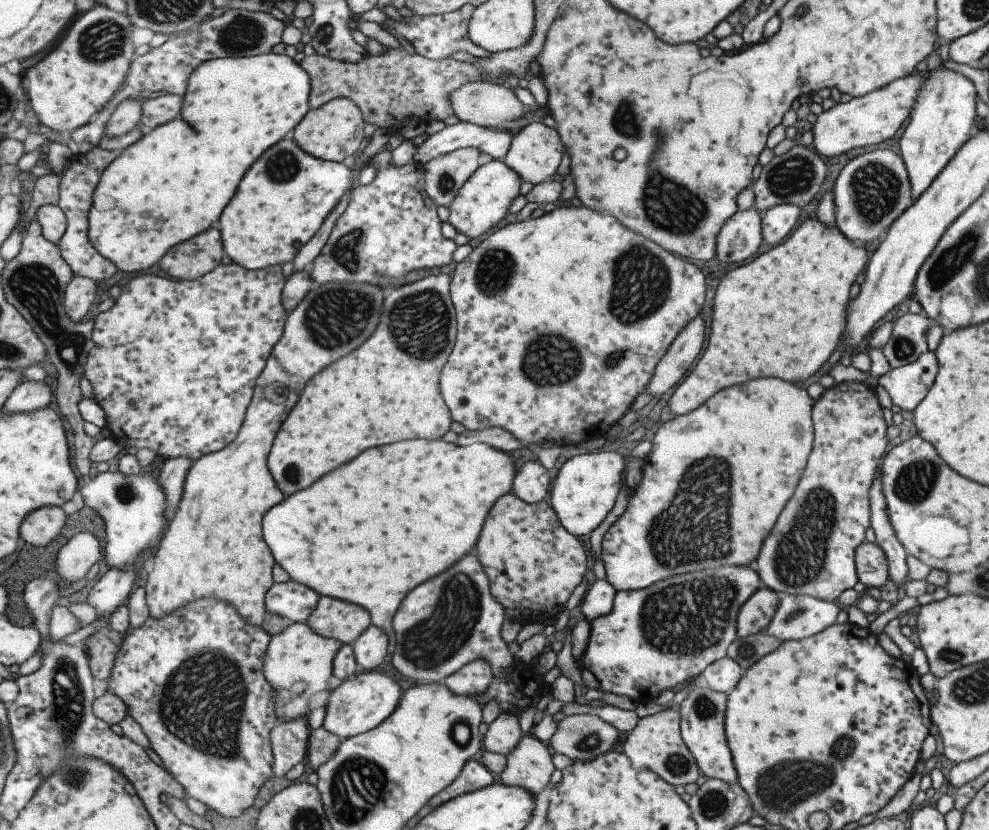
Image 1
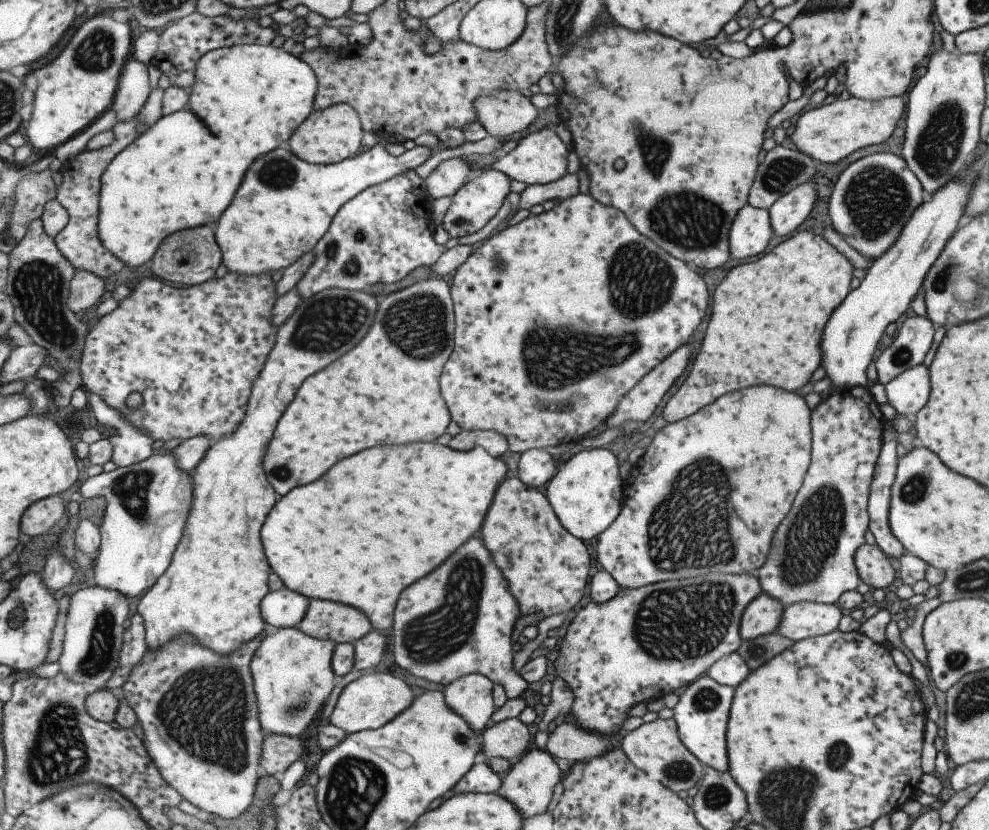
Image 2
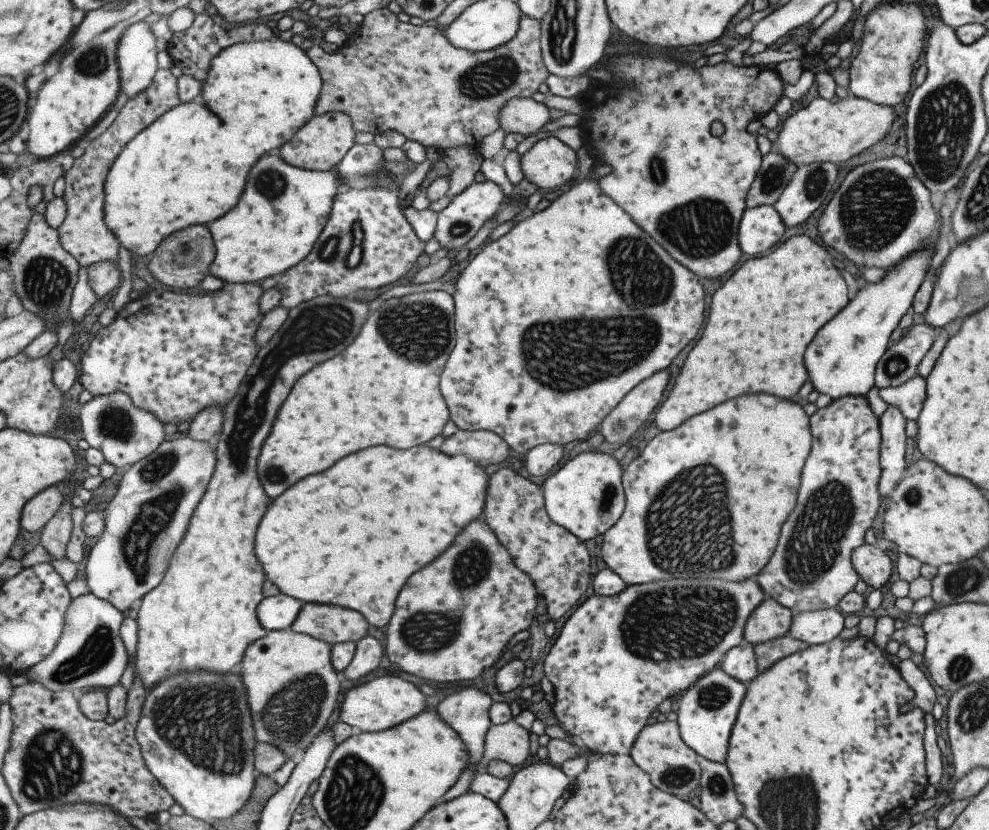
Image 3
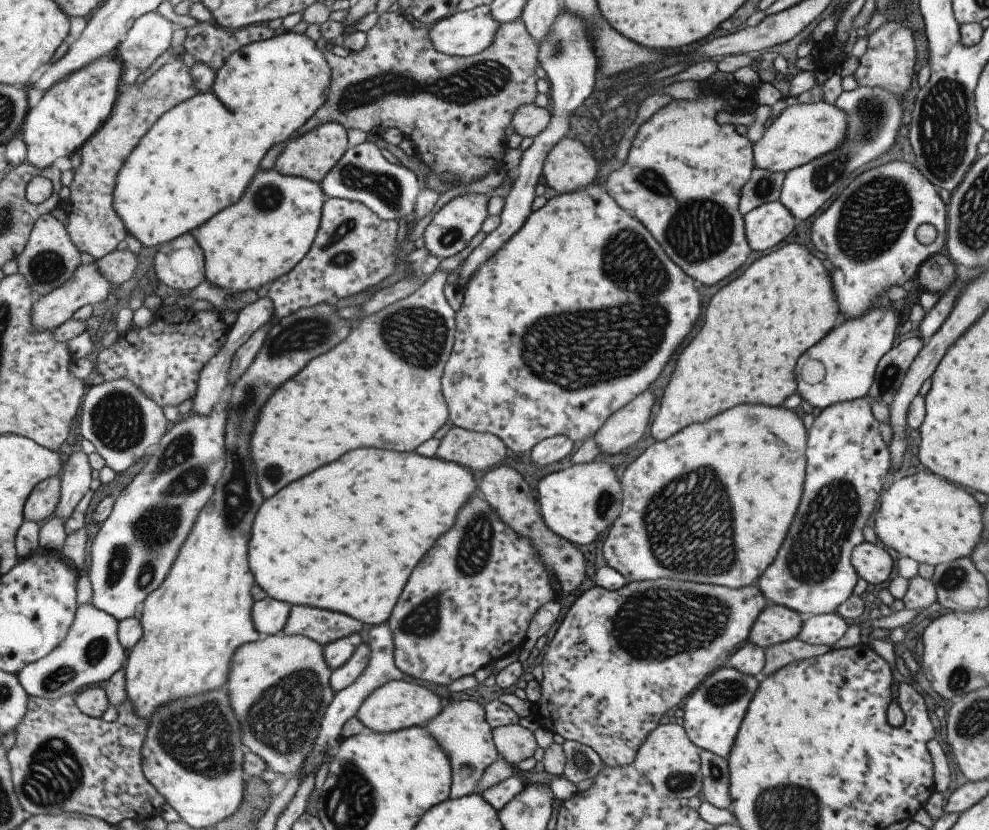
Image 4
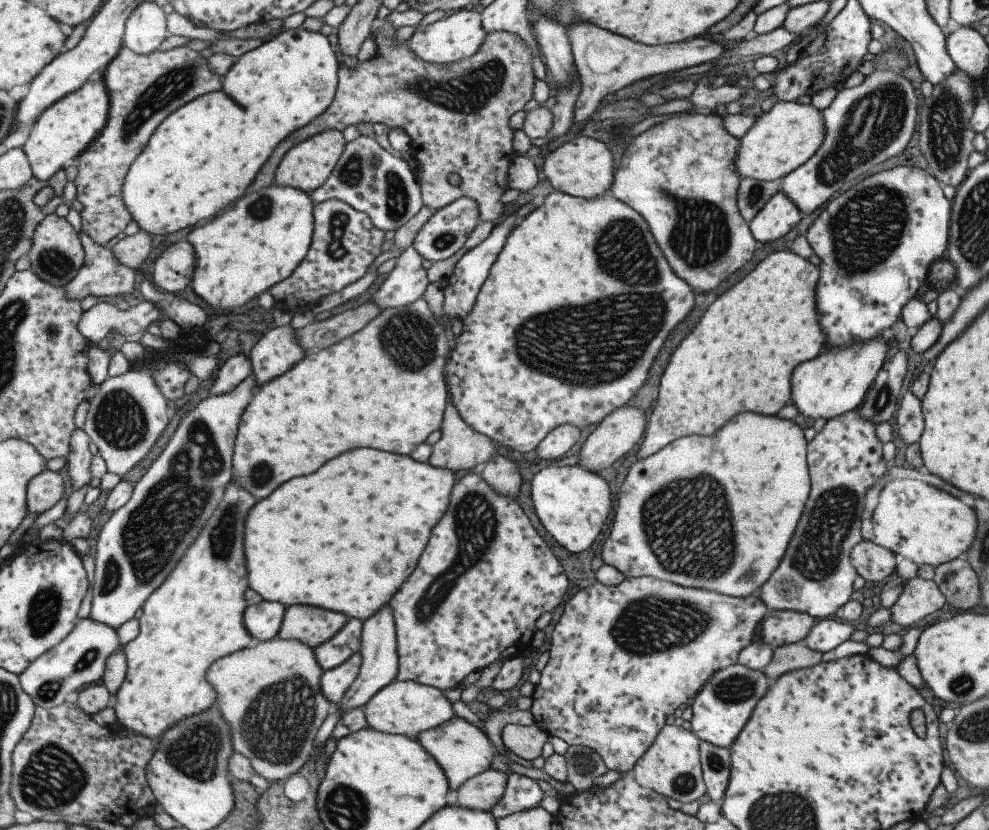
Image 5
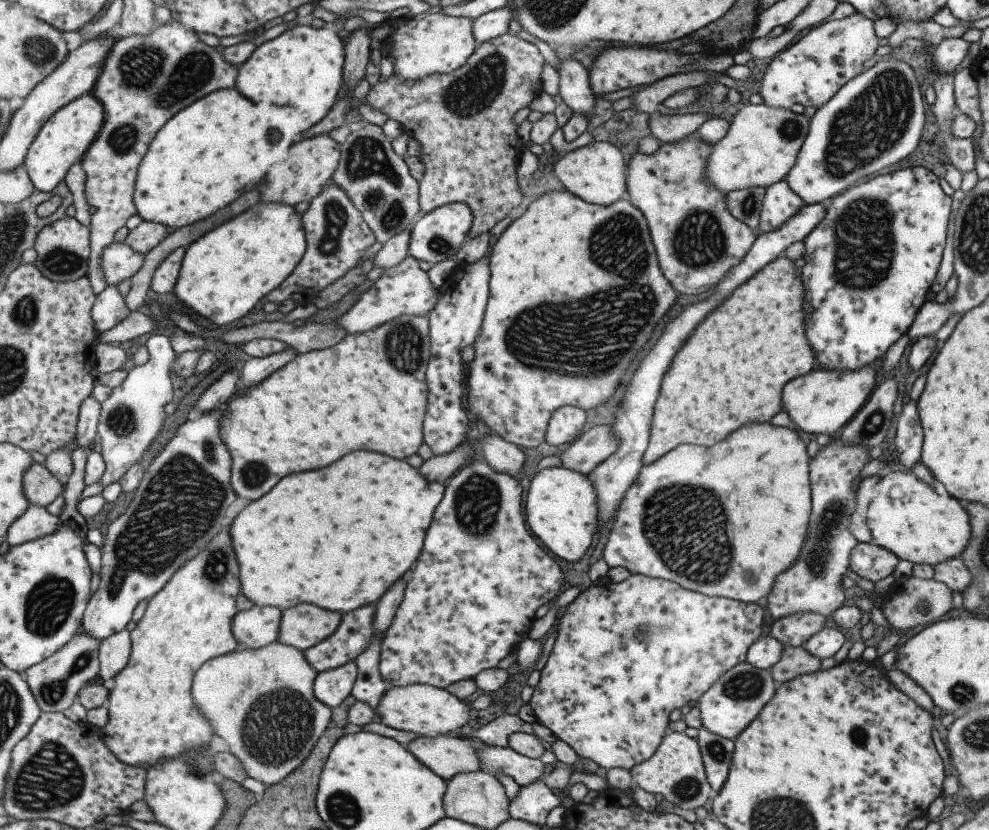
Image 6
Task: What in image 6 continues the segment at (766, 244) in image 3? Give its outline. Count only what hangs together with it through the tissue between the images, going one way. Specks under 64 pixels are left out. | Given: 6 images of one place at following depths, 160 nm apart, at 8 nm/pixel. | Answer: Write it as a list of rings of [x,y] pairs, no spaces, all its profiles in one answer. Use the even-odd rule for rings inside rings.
[[[784,180],[769,185],[760,206],[759,233],[774,231],[804,205]]]

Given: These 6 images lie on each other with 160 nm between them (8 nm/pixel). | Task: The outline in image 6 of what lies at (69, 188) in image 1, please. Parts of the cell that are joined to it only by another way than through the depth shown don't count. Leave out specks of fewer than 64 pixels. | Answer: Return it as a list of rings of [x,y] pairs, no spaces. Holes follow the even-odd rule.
[[[175,19],[166,25],[158,27],[148,36],[137,35],[124,37],[113,45],[110,56],[104,62],[102,74],[98,78],[93,90],[95,96],[106,107],[106,122],[98,140],[91,145],[82,158],[82,165],[86,172],[85,198],[95,212],[87,220],[91,231],[92,255],[88,277],[94,284],[94,291],[99,296],[107,287],[104,270],[101,268],[103,250],[109,248],[115,240],[115,234],[127,226],[129,218],[137,214],[133,192],[137,180],[137,168],[145,158],[149,144],[157,136],[157,132],[183,108],[191,106],[200,98],[221,89],[232,89],[238,80],[239,68],[226,61],[221,48],[209,47],[199,40],[199,36],[190,28]]]

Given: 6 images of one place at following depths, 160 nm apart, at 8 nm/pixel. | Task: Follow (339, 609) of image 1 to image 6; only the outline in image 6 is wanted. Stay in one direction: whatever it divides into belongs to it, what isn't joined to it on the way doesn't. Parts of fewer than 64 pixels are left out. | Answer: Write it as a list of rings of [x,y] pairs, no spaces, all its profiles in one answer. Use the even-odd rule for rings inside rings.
[[[303,603],[283,611],[279,641],[306,651],[335,634],[342,621],[341,613]]]

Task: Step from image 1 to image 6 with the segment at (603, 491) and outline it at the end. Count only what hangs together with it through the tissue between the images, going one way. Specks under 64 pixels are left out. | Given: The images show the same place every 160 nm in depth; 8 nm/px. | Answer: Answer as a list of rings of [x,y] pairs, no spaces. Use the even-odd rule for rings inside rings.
[[[563,467],[539,470],[530,480],[525,494],[525,521],[531,533],[549,552],[569,562],[575,562],[589,548],[596,532],[598,516],[596,490],[586,475]]]

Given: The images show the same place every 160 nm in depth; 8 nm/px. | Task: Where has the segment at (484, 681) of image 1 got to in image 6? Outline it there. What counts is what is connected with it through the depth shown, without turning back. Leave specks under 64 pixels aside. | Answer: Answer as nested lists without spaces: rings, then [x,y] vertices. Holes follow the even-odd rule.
[[[455,732],[416,737],[406,744],[406,749],[444,781],[480,768],[473,743]]]

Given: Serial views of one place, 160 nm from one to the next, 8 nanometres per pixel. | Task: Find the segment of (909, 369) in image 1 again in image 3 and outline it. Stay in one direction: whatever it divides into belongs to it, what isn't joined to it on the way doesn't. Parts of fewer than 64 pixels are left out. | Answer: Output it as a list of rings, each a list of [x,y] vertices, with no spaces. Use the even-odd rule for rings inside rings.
[[[915,374],[902,385],[880,388],[878,396],[883,402],[902,412],[907,420],[916,420],[926,397],[926,382]]]

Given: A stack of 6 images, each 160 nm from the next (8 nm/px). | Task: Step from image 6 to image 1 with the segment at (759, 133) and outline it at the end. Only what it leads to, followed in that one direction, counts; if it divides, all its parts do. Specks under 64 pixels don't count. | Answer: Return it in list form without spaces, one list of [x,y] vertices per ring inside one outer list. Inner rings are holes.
[[[907,75],[889,82],[885,86],[872,90],[860,97],[853,97],[846,103],[835,103],[826,111],[815,116],[811,131],[813,133],[812,150],[819,156],[837,156],[851,148],[859,146],[877,146],[879,142],[889,140],[907,120],[918,90],[924,83],[924,78],[917,75]]]

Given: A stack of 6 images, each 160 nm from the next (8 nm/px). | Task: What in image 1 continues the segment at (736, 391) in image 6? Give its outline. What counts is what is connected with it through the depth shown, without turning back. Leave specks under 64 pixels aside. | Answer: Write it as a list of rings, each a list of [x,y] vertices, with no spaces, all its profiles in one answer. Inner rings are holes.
[[[809,218],[787,235],[781,244],[725,273],[713,298],[707,346],[693,370],[673,390],[667,402],[670,412],[674,415],[687,414],[718,390],[747,380],[777,376],[787,382],[799,382],[815,374],[844,334],[849,288],[868,261],[865,249],[863,244],[845,238],[836,226],[827,226],[817,218]]]

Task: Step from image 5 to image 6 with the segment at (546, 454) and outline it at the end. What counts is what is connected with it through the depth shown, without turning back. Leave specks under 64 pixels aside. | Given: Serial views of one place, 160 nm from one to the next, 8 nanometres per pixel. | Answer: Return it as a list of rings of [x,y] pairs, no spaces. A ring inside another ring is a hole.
[[[572,406],[555,409],[548,420],[543,442],[555,448],[567,446],[576,439],[585,424],[585,413]]]

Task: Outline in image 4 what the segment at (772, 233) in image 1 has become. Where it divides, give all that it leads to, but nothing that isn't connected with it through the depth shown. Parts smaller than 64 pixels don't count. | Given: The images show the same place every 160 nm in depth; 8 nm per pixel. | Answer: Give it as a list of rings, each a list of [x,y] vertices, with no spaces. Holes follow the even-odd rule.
[[[856,87],[839,94],[834,105],[847,115],[844,141],[835,150],[784,174],[779,201],[795,220],[805,220],[817,214],[823,202],[831,200],[831,196],[839,194],[847,186],[853,170],[865,166],[893,144],[901,121],[900,101],[900,98],[879,87]]]

